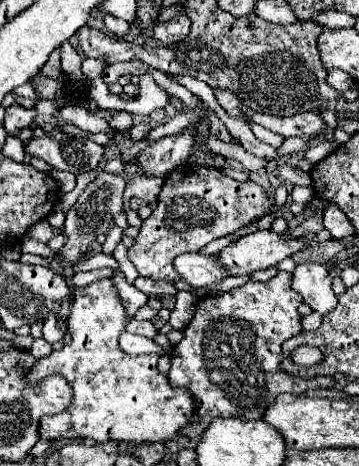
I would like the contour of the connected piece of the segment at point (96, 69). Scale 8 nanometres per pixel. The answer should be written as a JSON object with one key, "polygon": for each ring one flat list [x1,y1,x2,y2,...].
{"polygon":[[85,59,81,71,83,71,83,75,87,79,95,79,95,77,101,75,101,69,104,69,107,65,107,63,99,59]]}

